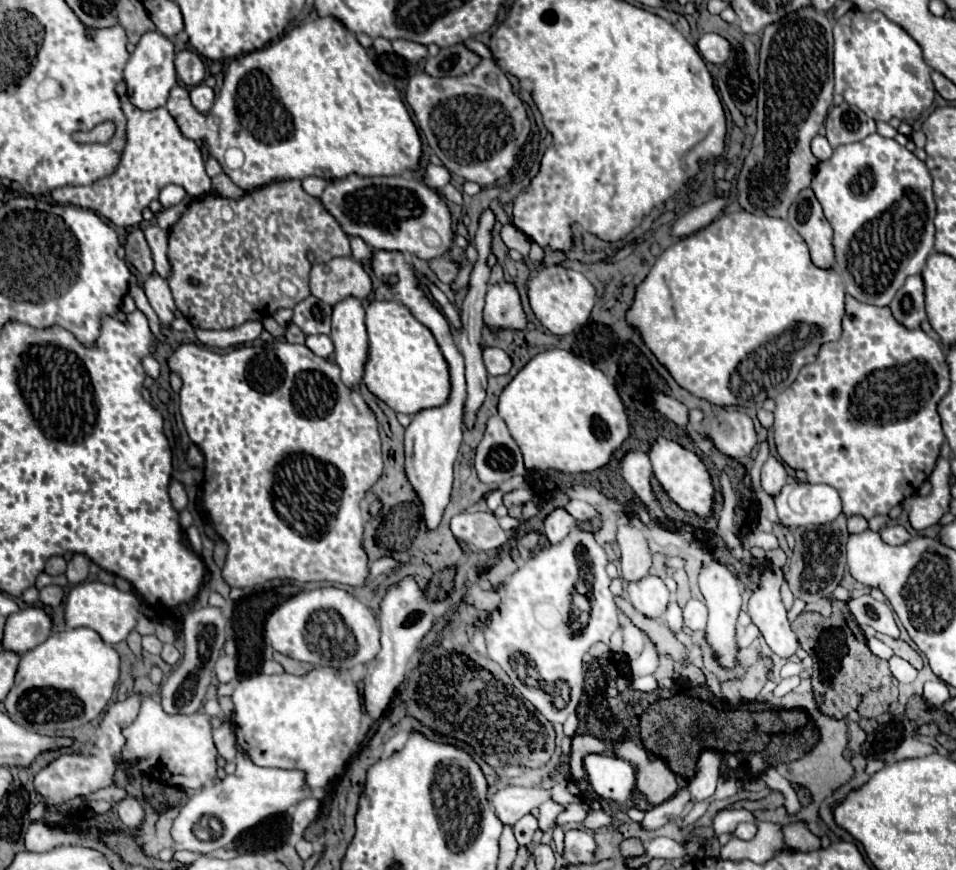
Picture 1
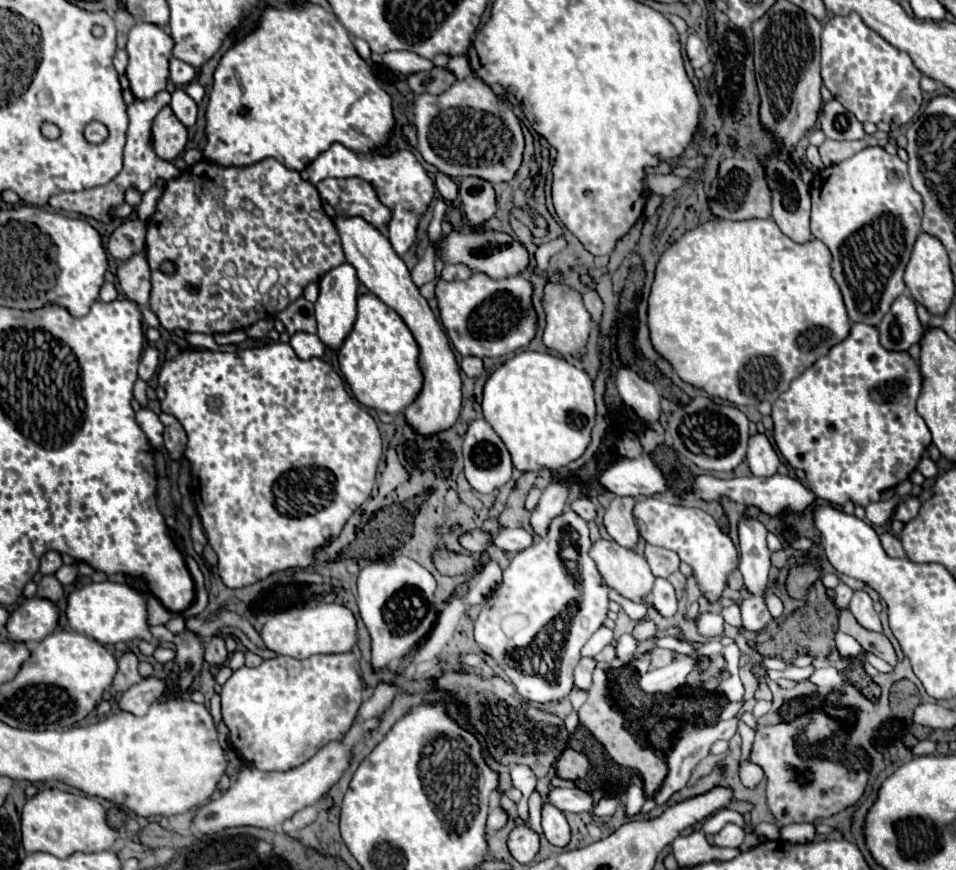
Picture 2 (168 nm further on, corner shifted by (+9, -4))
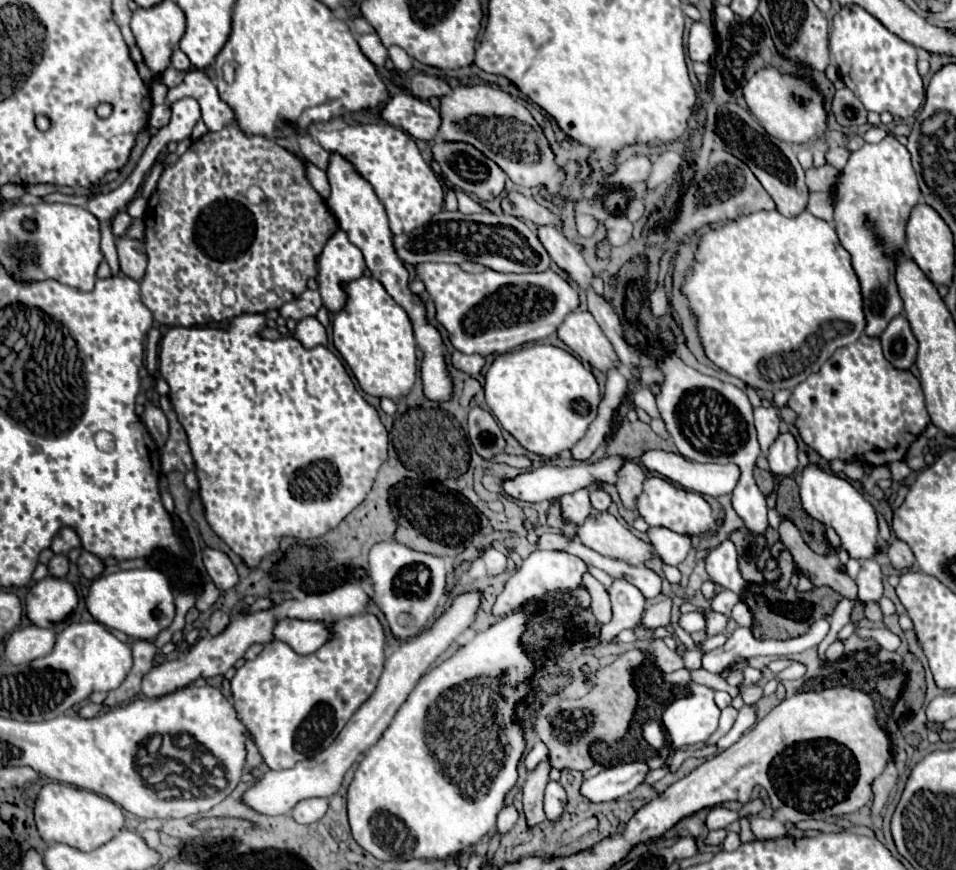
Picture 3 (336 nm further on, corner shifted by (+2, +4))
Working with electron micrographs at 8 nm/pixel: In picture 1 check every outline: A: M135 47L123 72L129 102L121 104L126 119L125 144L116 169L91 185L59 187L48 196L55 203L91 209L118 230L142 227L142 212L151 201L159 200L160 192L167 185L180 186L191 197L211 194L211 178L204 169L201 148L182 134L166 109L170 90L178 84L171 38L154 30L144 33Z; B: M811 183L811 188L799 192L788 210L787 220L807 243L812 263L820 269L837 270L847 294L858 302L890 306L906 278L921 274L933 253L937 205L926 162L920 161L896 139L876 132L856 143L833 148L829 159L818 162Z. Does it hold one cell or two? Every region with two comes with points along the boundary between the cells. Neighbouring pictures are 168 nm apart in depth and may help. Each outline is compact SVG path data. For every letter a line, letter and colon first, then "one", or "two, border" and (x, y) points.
A: two, border (128, 102), (131, 102), (141, 110), (152, 110), (158, 106), (165, 106)
B: two, border (810, 188), (813, 190), (815, 199), (833, 231), (834, 268)

